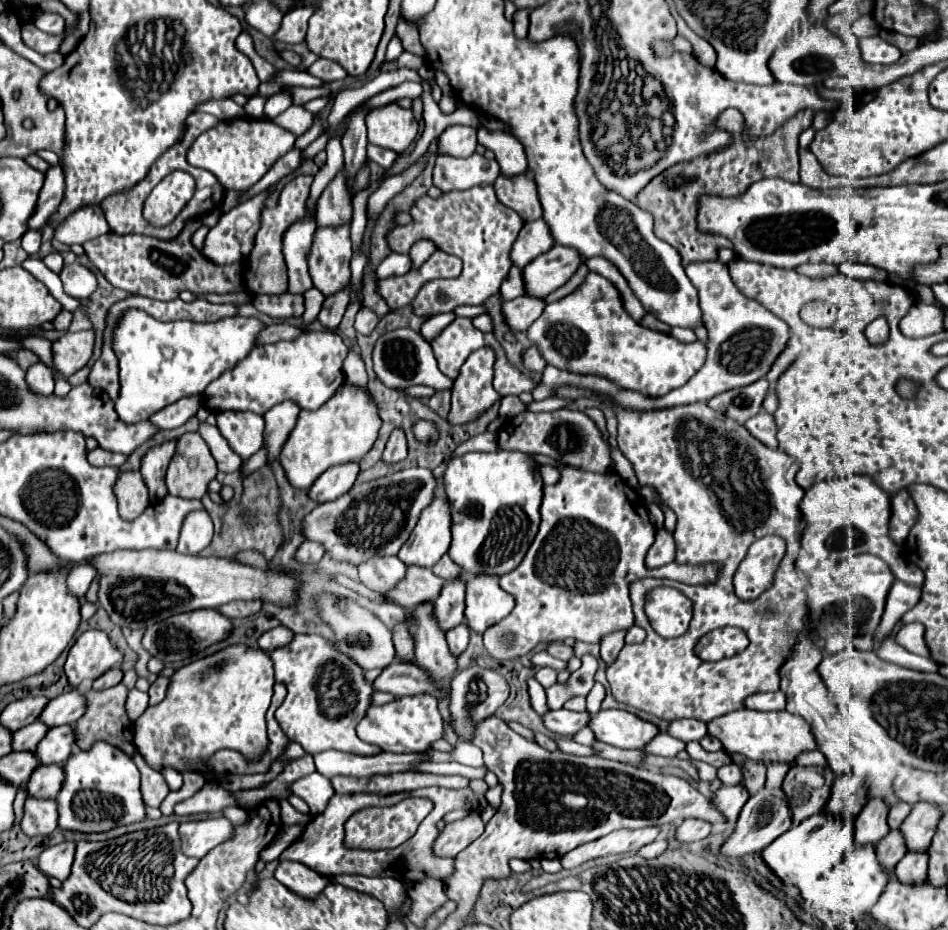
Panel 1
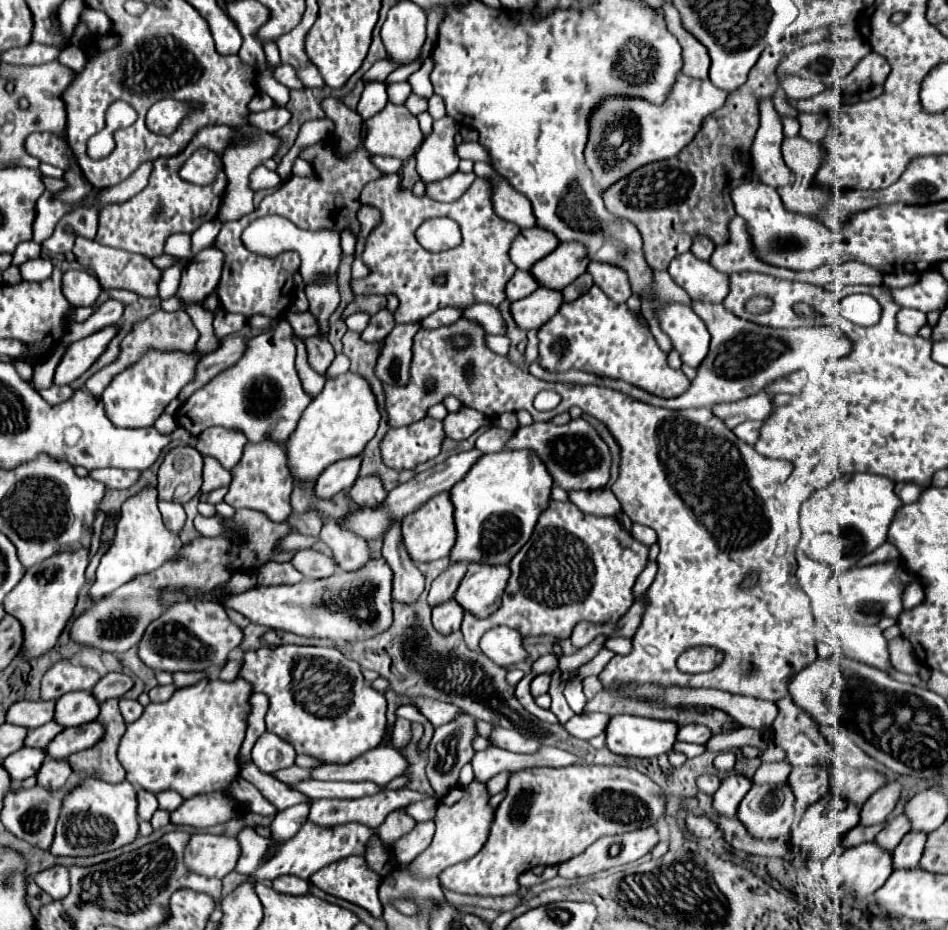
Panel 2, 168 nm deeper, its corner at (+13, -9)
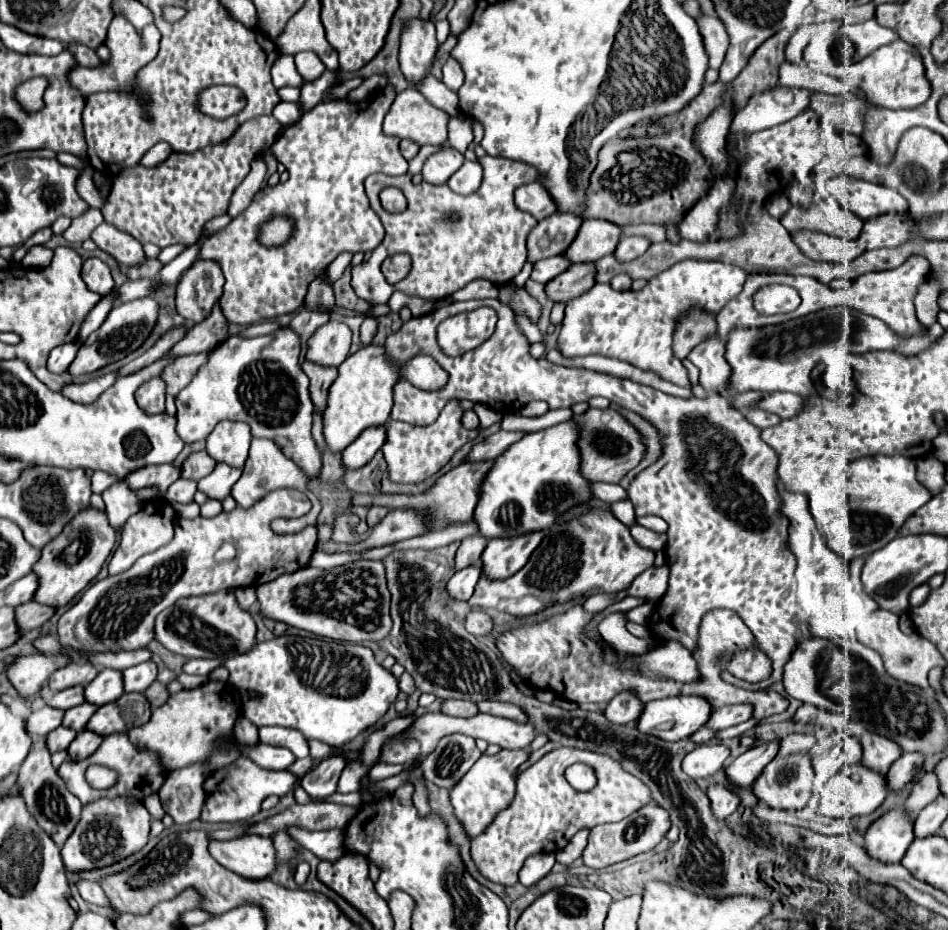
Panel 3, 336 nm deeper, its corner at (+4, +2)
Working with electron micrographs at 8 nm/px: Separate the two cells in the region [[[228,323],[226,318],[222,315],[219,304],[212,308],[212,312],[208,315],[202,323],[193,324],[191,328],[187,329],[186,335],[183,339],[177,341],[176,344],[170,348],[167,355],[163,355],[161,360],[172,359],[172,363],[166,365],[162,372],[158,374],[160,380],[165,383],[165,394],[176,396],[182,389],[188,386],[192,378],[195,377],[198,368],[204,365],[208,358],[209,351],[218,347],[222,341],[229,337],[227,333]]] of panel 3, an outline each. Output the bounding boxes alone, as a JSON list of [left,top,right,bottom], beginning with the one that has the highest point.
[[161,304,229,360],[158,352,209,396]]

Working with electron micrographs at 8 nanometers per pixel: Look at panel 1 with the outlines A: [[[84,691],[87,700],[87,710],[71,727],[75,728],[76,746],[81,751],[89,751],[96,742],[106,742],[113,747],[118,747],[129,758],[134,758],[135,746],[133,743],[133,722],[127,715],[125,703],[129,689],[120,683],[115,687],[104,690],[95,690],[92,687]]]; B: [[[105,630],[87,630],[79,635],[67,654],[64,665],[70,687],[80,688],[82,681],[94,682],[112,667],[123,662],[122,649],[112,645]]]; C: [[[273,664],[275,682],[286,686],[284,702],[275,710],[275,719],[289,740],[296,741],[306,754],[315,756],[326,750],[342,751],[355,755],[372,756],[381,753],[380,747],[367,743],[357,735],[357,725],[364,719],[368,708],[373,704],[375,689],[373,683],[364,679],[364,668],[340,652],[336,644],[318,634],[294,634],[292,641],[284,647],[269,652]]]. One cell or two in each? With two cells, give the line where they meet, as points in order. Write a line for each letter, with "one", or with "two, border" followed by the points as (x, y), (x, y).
A: one
B: one
C: one

